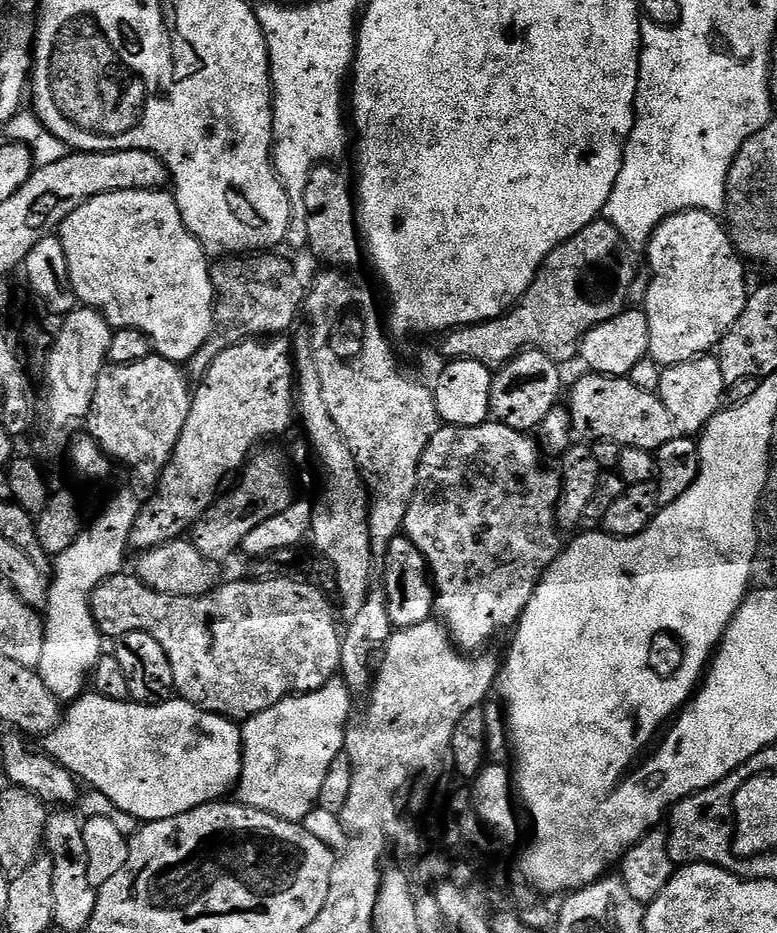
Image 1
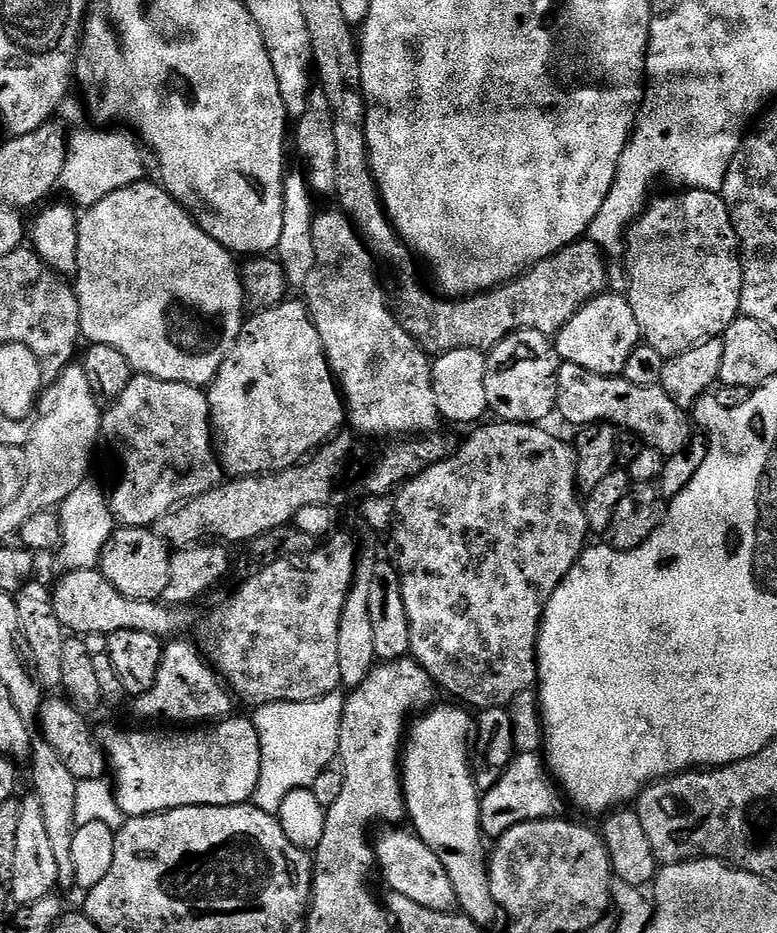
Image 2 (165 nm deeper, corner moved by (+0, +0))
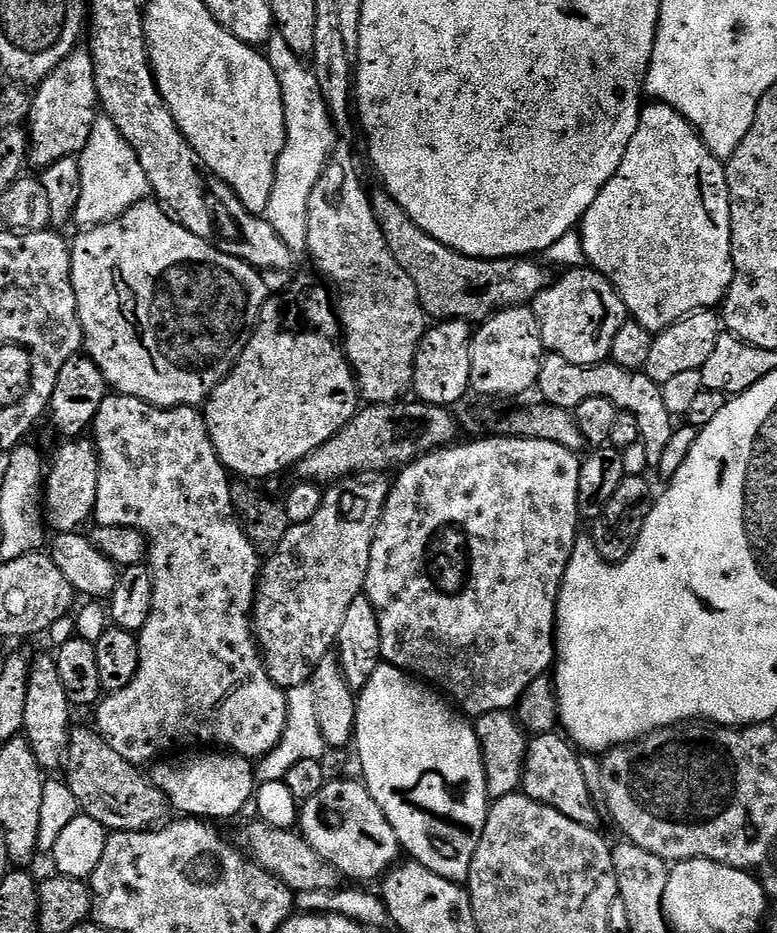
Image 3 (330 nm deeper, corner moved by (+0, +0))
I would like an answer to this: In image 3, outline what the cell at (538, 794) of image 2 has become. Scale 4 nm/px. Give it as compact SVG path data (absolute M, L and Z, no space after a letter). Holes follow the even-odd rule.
M559 731L532 736L528 741L528 753L524 763L522 792L534 802L550 806L558 810L558 814L566 814L566 818L574 818L574 822L582 826L599 829L601 809L590 794L590 786L586 786L585 765L580 764L579 755L581 753L572 741Z

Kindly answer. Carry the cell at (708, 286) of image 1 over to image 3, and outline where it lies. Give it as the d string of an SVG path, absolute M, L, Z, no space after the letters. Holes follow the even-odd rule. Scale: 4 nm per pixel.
M648 102L641 107L638 130L634 130L634 138L630 138L630 146L626 146L626 155L622 158L622 166L618 166L614 178L610 178L610 182L606 182L606 186L602 186L598 198L594 198L590 210L586 210L584 219L580 221L578 231L582 240L585 261L612 283L614 290L622 298L624 305L628 307L629 317L654 334L666 331L671 324L686 318L691 312L703 312L723 305L724 297L727 296L732 281L736 279L736 267L732 261L730 190L728 189L728 170L725 161L720 160L707 148L700 135L692 129L692 123L686 118L682 118L682 114L678 114L678 110L659 102Z

